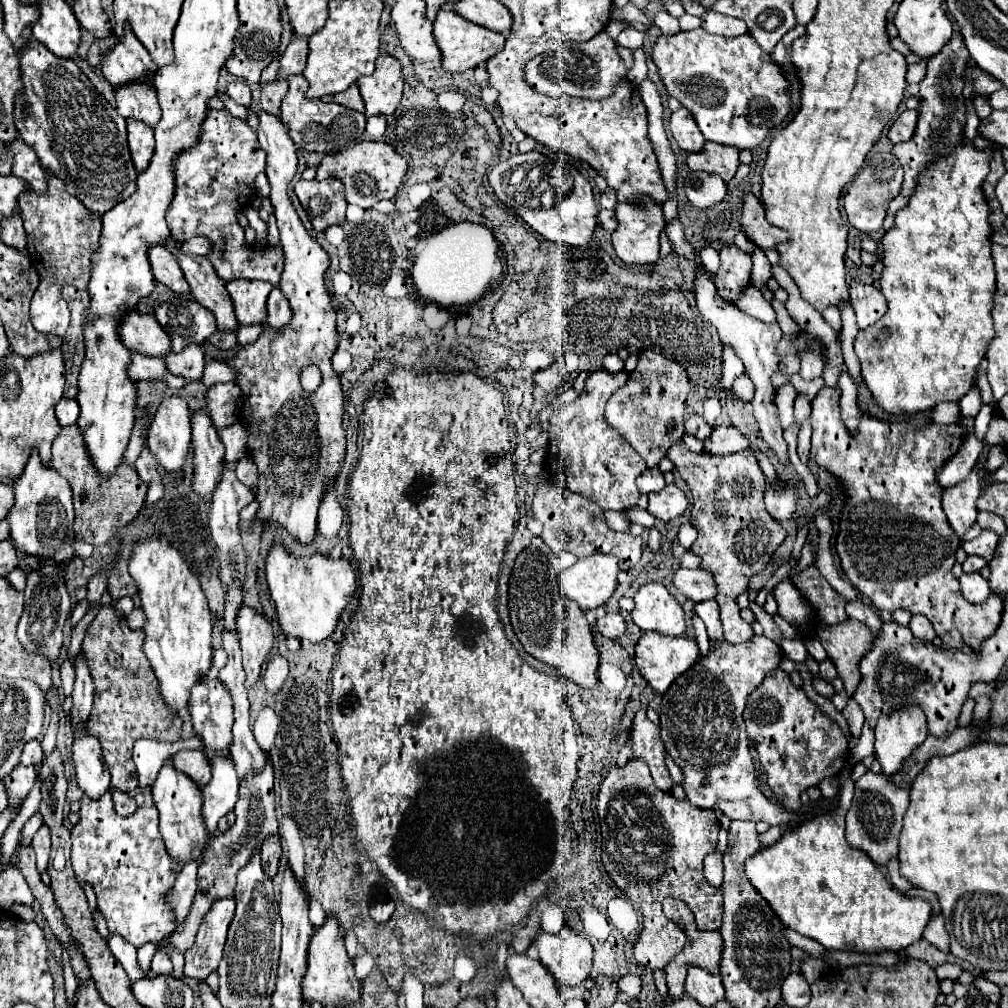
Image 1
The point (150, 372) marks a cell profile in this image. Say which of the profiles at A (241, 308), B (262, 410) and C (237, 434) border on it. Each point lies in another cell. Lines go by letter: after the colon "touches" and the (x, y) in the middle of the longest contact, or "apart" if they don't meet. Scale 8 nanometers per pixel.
A: apart
B: apart
C: apart

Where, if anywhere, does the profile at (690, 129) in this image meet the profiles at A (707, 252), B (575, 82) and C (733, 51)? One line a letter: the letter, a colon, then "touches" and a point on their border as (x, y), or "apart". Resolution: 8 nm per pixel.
A: apart
B: apart
C: touches (695, 121)

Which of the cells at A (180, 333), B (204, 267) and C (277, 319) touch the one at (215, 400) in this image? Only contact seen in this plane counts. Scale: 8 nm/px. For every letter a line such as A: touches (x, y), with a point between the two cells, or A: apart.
A: apart
B: apart
C: apart

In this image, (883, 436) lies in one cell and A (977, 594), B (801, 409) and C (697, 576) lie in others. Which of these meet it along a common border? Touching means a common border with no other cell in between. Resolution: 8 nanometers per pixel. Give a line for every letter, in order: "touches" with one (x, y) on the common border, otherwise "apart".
A: touches (968, 600)
B: touches (810, 411)
C: apart

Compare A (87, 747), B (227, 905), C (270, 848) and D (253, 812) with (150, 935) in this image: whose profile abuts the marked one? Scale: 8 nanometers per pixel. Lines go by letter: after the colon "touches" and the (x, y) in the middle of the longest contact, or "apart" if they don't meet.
A: touches (96, 798)
B: apart
C: apart
D: touches (167, 935)

